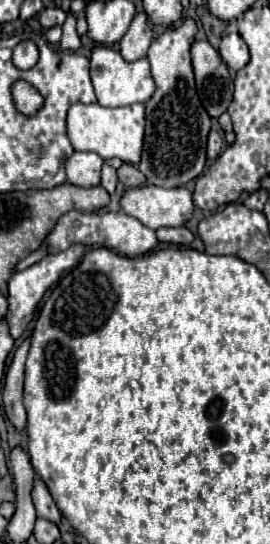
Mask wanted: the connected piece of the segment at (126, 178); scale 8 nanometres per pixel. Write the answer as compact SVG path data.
M123 163L119 169L119 181L125 185L125 187L139 187L141 183L145 183L145 175L131 163Z

